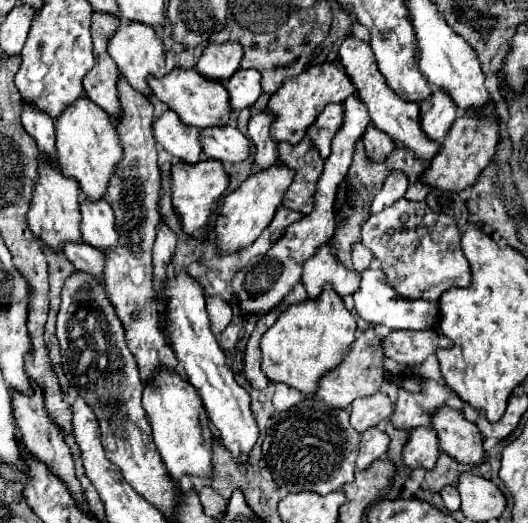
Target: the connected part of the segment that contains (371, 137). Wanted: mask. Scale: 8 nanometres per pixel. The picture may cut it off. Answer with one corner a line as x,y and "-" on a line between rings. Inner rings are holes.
370,123
370,127
364,131
362,141
364,141
364,147
366,147
368,157
372,157
374,161
384,161
384,159
392,153
392,149
396,147
394,141
392,141
384,131
376,129
372,123

